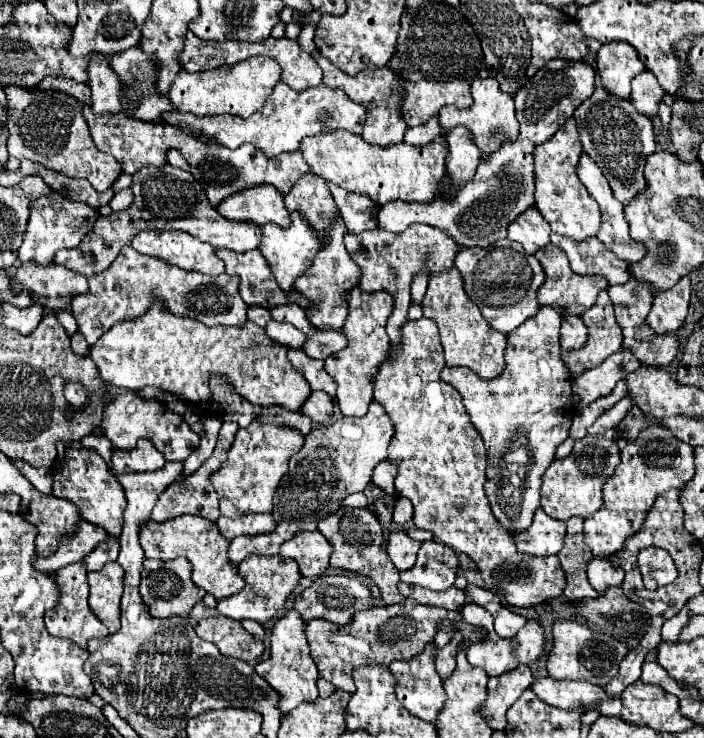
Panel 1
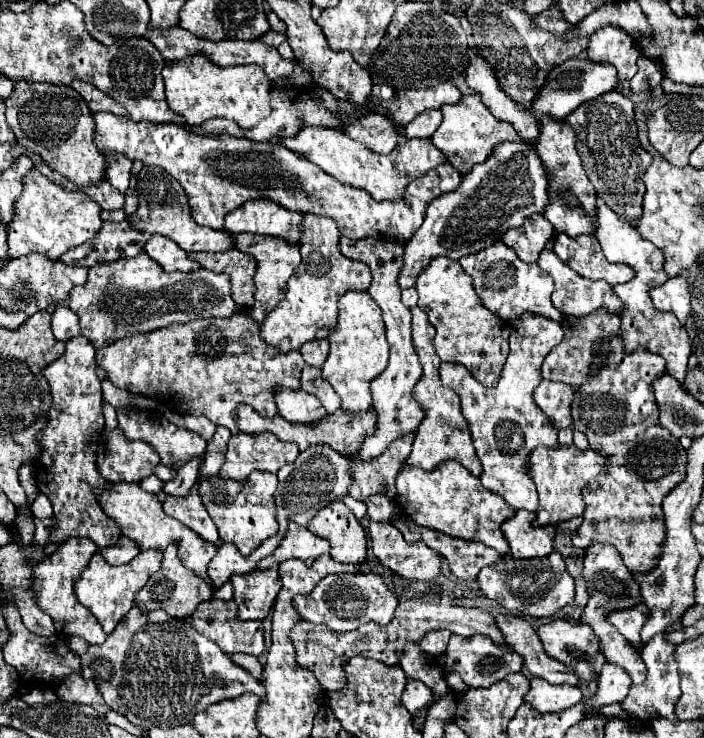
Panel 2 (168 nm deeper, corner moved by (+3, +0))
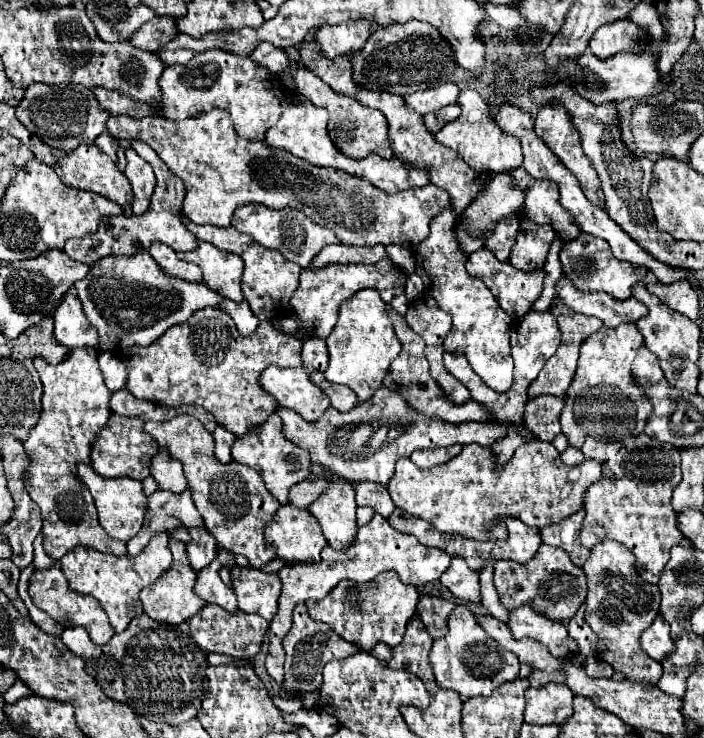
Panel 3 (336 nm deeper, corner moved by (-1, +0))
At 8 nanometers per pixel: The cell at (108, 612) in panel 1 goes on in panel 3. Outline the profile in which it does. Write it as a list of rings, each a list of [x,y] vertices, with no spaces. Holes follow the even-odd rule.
[[[155,534],[155,538],[151,540],[151,544],[147,546],[147,550],[143,550],[143,554],[139,554],[139,558],[127,558],[127,556],[111,556],[99,550],[87,550],[87,548],[75,548],[71,552],[67,552],[59,566],[71,586],[71,590],[81,592],[81,594],[89,594],[93,596],[103,610],[109,616],[109,622],[113,626],[115,632],[123,632],[127,628],[127,624],[139,616],[141,610],[141,600],[139,600],[139,592],[153,584],[169,566],[171,566],[173,558],[171,558],[171,550],[169,550],[169,534]]]

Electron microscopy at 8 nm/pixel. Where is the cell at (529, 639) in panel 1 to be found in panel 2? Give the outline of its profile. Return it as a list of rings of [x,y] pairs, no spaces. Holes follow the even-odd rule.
[[[451,636],[447,650],[443,652],[443,658],[439,658],[437,662],[445,674],[449,674],[449,672],[461,674],[463,682],[469,688],[487,688],[487,686],[503,680],[507,674],[521,672],[521,666],[523,666],[523,658],[519,654],[515,654],[513,650],[507,650],[503,646],[495,646],[485,636],[469,636],[469,638]]]

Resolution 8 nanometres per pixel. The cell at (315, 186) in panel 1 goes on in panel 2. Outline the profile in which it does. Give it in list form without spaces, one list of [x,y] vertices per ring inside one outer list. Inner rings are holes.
[[[303,214],[301,228],[301,264],[287,282],[287,296],[279,306],[263,320],[261,336],[267,344],[279,350],[297,350],[305,342],[327,338],[337,322],[337,300],[349,290],[367,290],[371,286],[371,272],[363,262],[343,258],[339,254],[339,230],[329,218],[317,218],[315,214]]]

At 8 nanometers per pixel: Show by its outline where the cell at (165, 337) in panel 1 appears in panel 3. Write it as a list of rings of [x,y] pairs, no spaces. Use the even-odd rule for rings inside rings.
[[[203,308],[195,312],[187,322],[179,326],[171,326],[167,334],[157,338],[151,346],[129,346],[119,352],[119,360],[127,368],[127,390],[133,392],[135,398],[151,400],[155,404],[165,404],[171,408],[179,408],[185,404],[197,404],[215,416],[217,424],[227,426],[235,436],[245,436],[249,426],[261,424],[267,416],[275,412],[275,400],[261,388],[259,376],[269,366],[279,368],[299,368],[301,360],[301,340],[293,336],[285,336],[271,322],[259,322],[257,330],[251,336],[241,336],[233,318],[221,308]]]

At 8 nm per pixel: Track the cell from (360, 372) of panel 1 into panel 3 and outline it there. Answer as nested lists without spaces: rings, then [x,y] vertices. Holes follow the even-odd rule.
[[[359,290],[353,298],[339,306],[339,318],[333,332],[327,336],[329,346],[329,368],[325,378],[335,384],[349,386],[359,402],[367,402],[377,388],[381,388],[389,364],[397,358],[401,346],[395,338],[391,320],[385,314],[387,304],[375,290]]]

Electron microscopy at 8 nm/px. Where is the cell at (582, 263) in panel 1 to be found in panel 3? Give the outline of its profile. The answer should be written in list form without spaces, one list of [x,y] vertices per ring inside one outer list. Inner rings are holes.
[[[579,234],[577,238],[563,244],[563,250],[559,252],[559,260],[563,264],[563,272],[571,276],[571,282],[583,290],[583,292],[607,292],[617,300],[631,296],[631,286],[641,282],[647,274],[643,266],[635,266],[631,262],[617,260],[611,250],[607,250],[607,242],[601,238],[591,238],[589,234]]]

